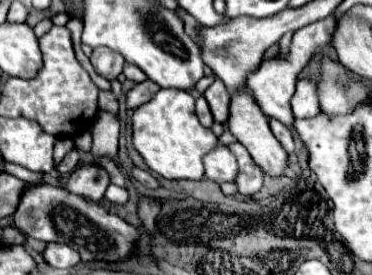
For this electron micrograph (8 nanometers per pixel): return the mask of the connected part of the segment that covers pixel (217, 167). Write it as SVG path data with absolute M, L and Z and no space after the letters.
M217 144L215 150L207 152L203 164L205 164L205 176L217 184L233 182L237 176L237 160L231 154L231 150L223 144Z

